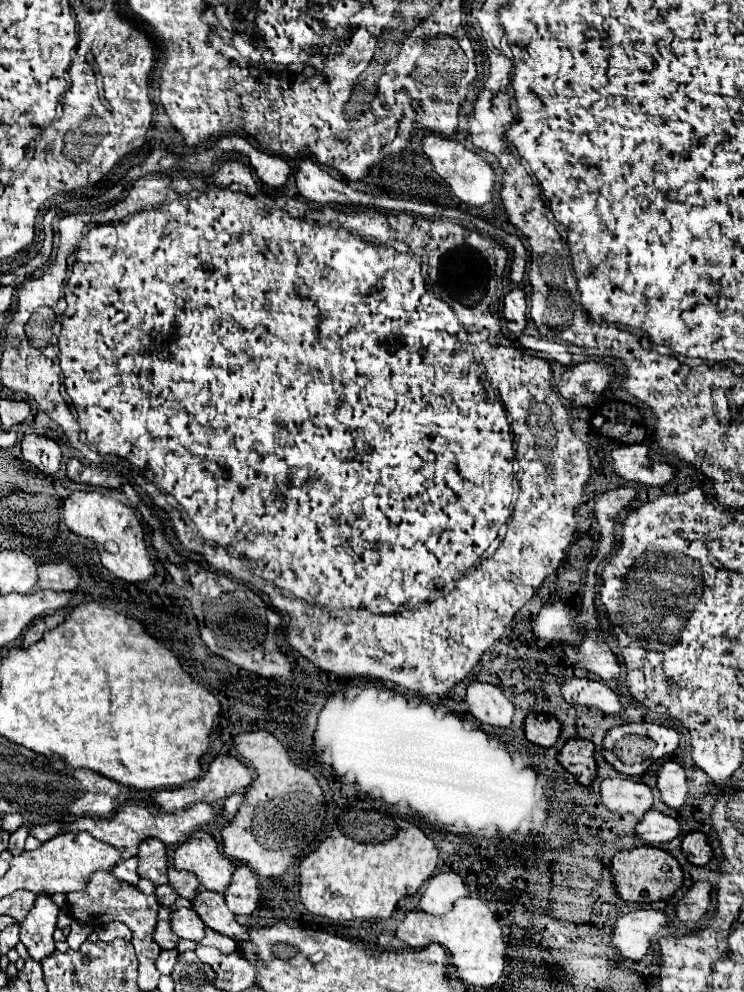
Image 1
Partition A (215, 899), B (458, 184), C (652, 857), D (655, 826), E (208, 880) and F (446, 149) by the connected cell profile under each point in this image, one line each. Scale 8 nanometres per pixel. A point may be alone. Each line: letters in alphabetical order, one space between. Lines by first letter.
A
B F
C
D
E

